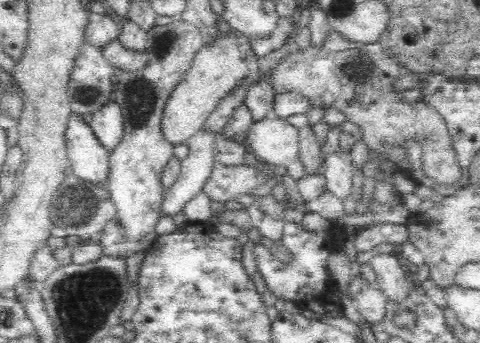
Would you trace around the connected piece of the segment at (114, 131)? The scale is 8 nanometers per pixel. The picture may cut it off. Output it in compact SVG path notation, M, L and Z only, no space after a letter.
M110 99L94 111L89 123L101 144L111 152L121 141L123 136L123 113L121 105Z

